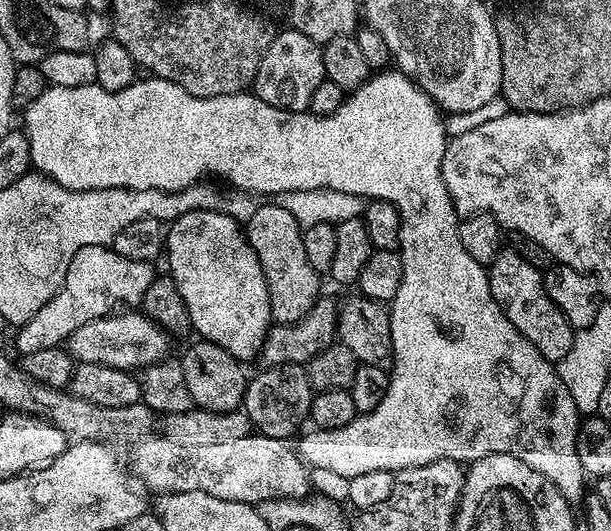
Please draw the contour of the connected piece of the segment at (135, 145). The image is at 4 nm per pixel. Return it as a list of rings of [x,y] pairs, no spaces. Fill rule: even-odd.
[[[388,67],[374,75],[368,76],[367,82],[360,85],[350,95],[344,96],[341,107],[333,111],[333,115],[319,117],[313,112],[290,113],[284,109],[273,107],[265,103],[254,92],[244,91],[233,95],[221,95],[220,97],[194,97],[189,91],[182,89],[177,83],[166,81],[154,75],[143,79],[137,79],[129,87],[114,93],[105,91],[101,86],[86,85],[85,87],[57,87],[50,86],[33,103],[22,110],[22,128],[29,139],[29,151],[31,152],[31,164],[42,176],[53,179],[61,187],[73,191],[97,191],[98,189],[156,189],[162,193],[179,193],[190,185],[198,185],[204,179],[218,179],[220,182],[228,181],[230,188],[252,195],[259,193],[279,193],[286,195],[293,191],[313,191],[314,189],[332,189],[357,195],[364,199],[385,200],[397,209],[400,216],[400,241],[398,247],[399,258],[403,274],[401,275],[401,287],[397,287],[397,295],[389,303],[391,311],[391,355],[389,358],[389,376],[391,382],[385,391],[385,399],[373,407],[373,411],[358,414],[353,423],[345,423],[345,427],[336,429],[312,428],[312,433],[304,432],[298,438],[297,452],[302,461],[307,462],[312,470],[328,469],[335,477],[350,479],[357,475],[366,475],[369,471],[389,471],[398,475],[401,471],[413,467],[425,467],[425,463],[437,463],[437,459],[453,459],[460,463],[470,463],[481,459],[485,455],[504,453],[521,459],[533,471],[541,471],[561,495],[573,507],[578,506],[584,500],[585,490],[589,485],[587,472],[581,467],[581,459],[577,456],[577,435],[581,414],[574,405],[573,396],[565,387],[565,383],[559,378],[558,368],[509,323],[509,319],[503,313],[502,307],[493,299],[489,291],[489,279],[487,269],[461,244],[459,234],[460,214],[455,212],[455,205],[451,201],[449,191],[445,187],[443,178],[443,160],[447,150],[447,123],[444,110],[436,105],[435,100],[421,87],[416,85],[406,74],[399,72],[398,68]]]

